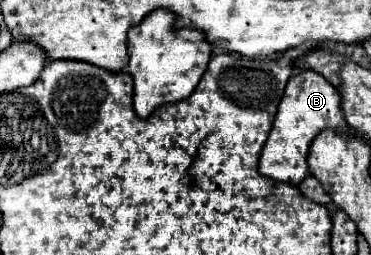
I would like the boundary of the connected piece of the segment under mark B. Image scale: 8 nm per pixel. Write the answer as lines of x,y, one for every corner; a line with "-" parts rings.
301,70
295,76
291,76
287,82
273,128
261,150
259,172
277,182
287,182
287,184
299,186
299,182
307,176
309,144
323,130
335,130
345,138
355,138
353,130
345,122
339,90
335,90
335,86
329,84
321,74
317,74
313,70

